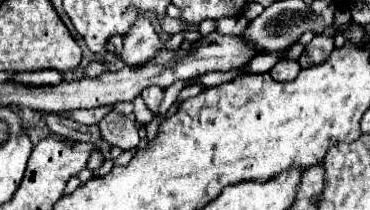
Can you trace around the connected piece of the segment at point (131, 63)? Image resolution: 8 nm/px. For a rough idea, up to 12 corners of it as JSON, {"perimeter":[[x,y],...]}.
{"perimeter":[[138,17],[122,37],[128,67],[140,67],[162,49],[176,51],[198,41],[198,31],[182,31],[162,41],[152,23]]}

